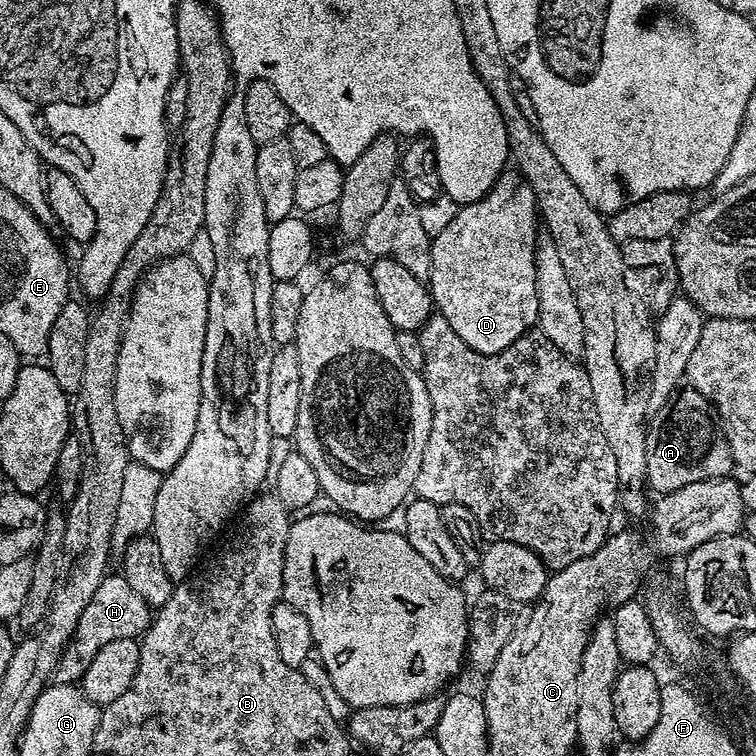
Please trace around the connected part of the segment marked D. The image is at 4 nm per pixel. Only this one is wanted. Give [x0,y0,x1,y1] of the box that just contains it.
[426,170,538,354]

